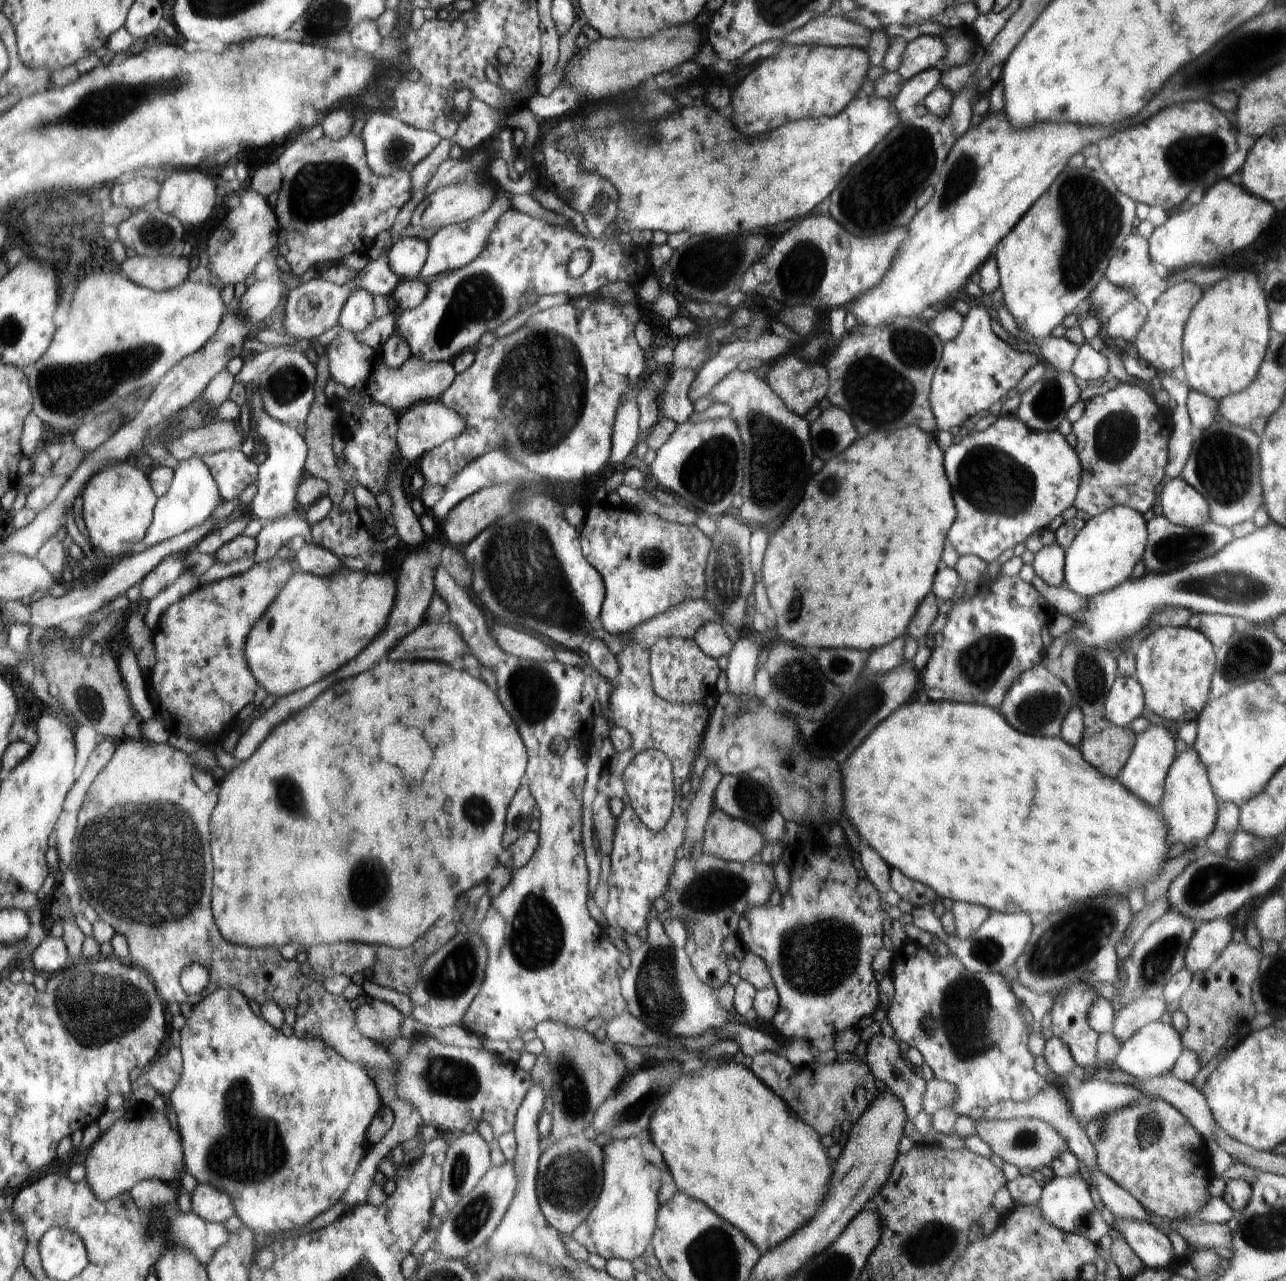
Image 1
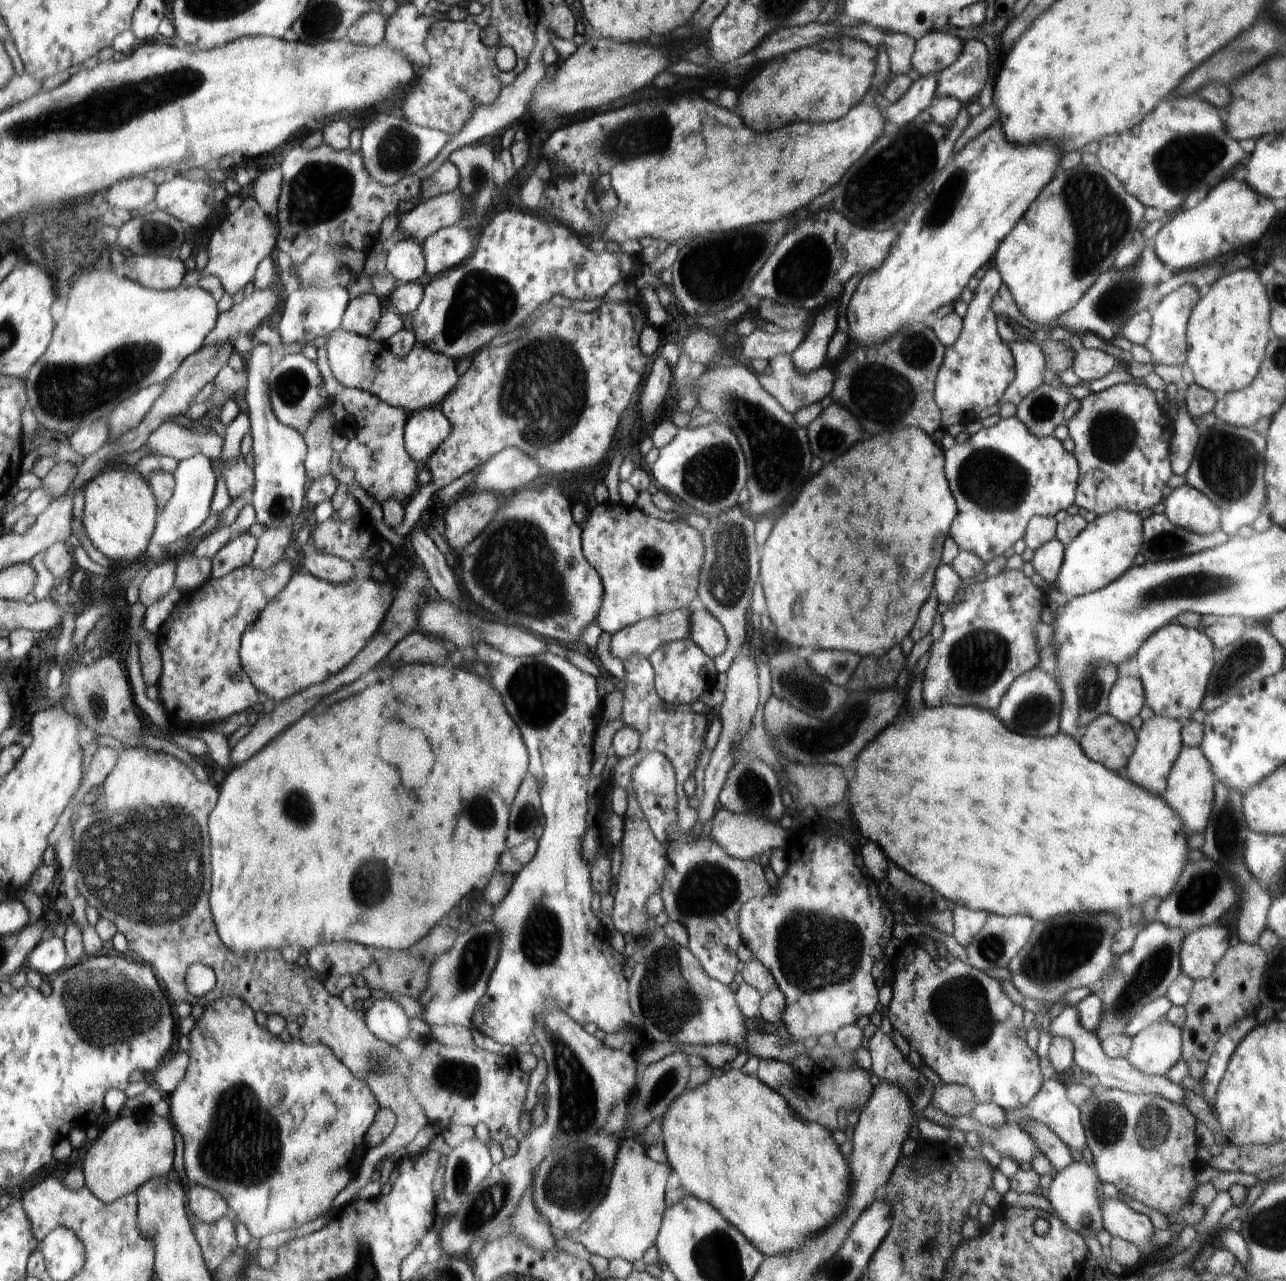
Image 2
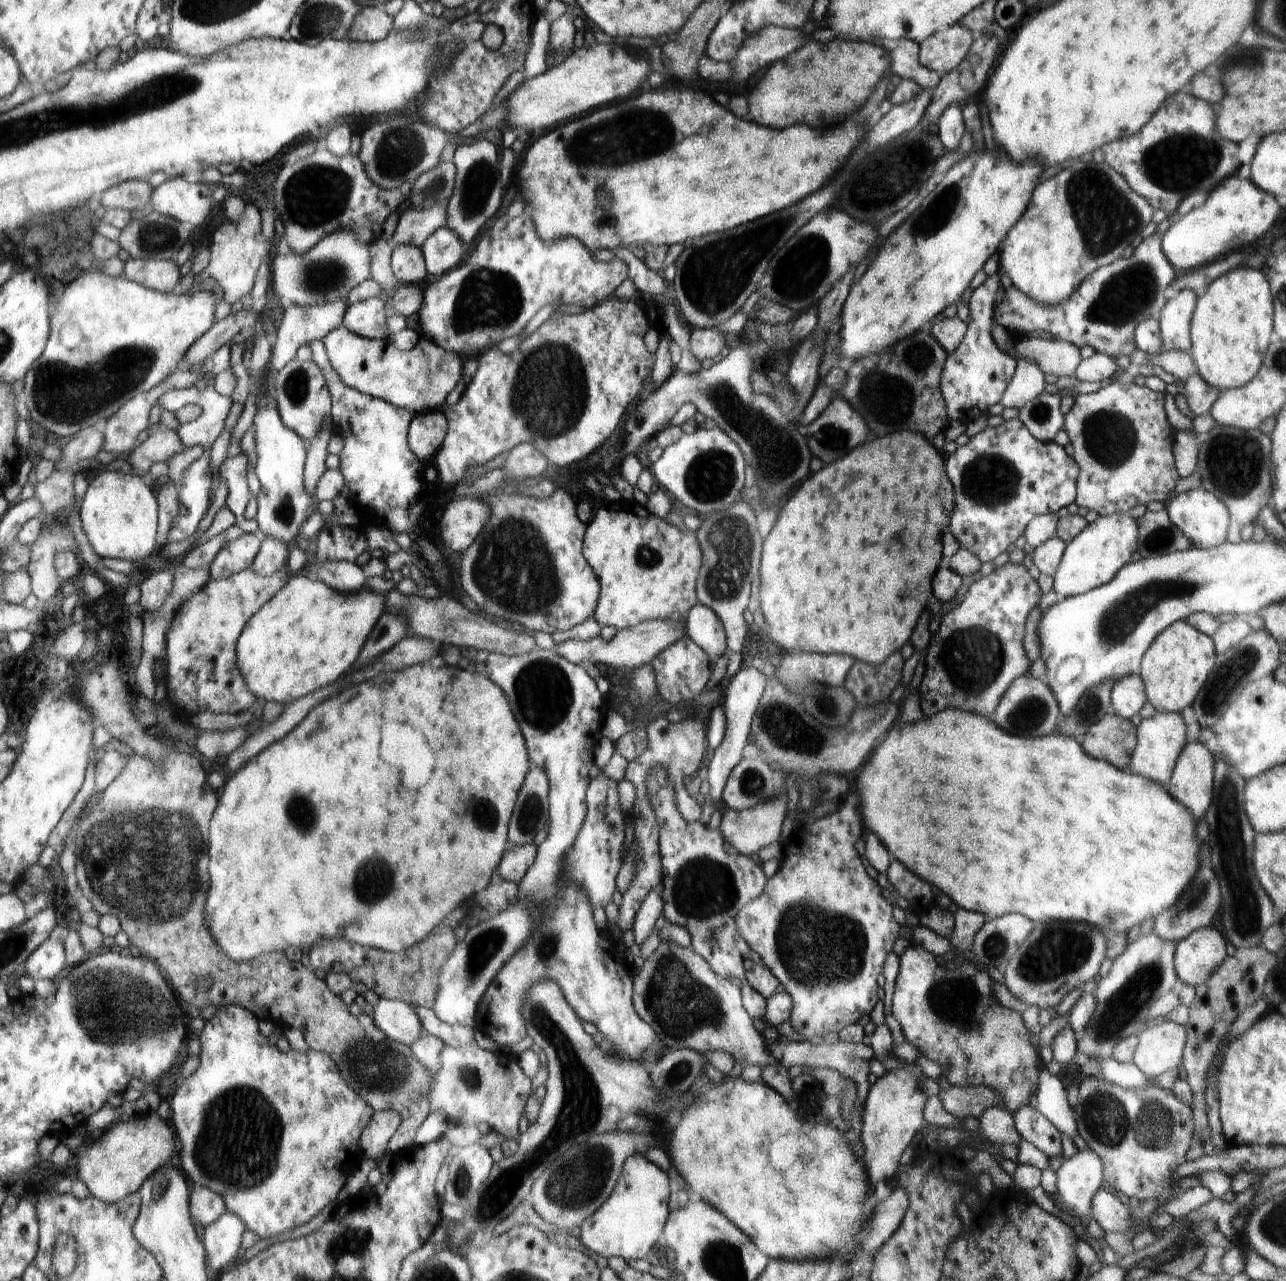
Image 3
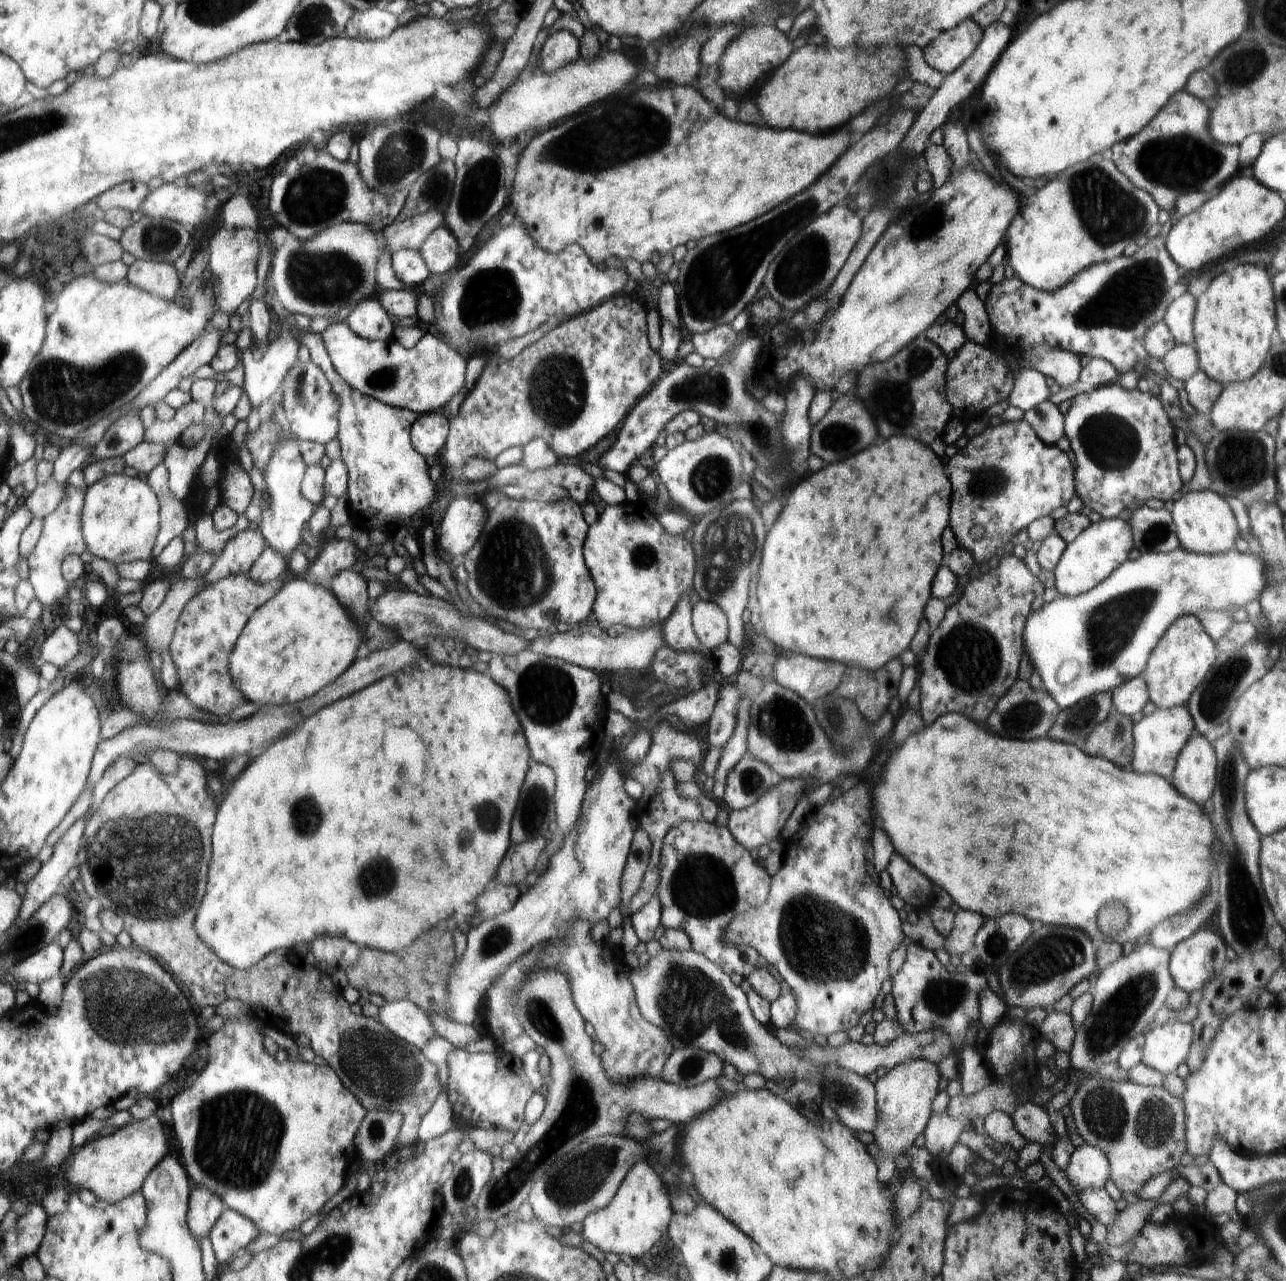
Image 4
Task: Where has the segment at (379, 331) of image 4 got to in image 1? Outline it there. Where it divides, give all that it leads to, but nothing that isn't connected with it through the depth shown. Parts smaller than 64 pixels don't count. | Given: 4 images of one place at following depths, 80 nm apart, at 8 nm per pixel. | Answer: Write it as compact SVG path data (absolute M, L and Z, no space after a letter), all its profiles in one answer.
M366 289L353 292L340 311L338 326L352 333L364 332L377 319L373 295Z

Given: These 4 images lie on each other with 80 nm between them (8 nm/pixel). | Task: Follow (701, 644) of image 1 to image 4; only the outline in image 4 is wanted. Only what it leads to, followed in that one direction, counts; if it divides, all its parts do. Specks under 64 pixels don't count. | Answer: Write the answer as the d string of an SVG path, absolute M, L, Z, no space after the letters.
M696 598L692 620L695 633L708 652L726 642L729 620L725 610L718 603Z

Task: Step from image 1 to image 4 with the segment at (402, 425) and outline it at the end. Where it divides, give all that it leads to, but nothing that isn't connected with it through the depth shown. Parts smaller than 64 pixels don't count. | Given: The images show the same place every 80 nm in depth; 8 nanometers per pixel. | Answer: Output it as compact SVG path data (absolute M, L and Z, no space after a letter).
M441 412L423 414L416 420L411 431L411 442L424 458L436 456L446 442L448 420Z

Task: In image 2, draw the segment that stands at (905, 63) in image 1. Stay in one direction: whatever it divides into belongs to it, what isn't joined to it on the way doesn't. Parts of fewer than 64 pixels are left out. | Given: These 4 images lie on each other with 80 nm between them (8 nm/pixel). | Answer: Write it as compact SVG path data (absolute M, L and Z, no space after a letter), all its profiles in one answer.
M932 31L916 40L912 54L912 70L920 77L939 74L961 55L965 39L951 33Z

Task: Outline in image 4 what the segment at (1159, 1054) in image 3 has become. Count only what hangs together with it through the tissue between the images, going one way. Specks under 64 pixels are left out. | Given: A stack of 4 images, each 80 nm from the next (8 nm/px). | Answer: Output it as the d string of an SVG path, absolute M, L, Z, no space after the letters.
M1176 1020L1156 1025L1144 1036L1141 1062L1163 1076L1174 1073L1187 1060L1192 1044L1193 1026L1191 1022Z

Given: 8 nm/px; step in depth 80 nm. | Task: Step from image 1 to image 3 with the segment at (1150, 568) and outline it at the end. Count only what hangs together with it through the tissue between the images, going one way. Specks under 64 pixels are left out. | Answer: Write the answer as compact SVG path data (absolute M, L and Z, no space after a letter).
M1166 509L1157 512L1147 510L1143 516L1136 519L1136 524L1138 524L1137 551L1142 558L1194 548L1188 536L1182 534L1182 530L1170 522Z

